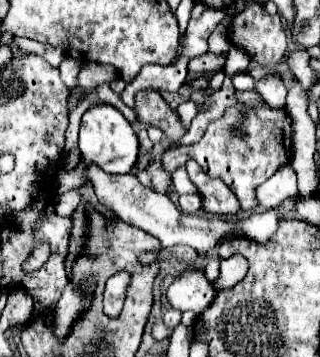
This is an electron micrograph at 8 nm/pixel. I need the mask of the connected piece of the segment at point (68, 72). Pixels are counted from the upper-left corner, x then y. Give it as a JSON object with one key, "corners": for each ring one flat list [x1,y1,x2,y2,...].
{"corners":[[66,58,64,62,62,62,62,66,60,66,60,76,62,76,62,80,64,80,64,84,72,90,72,88,76,88,76,76,78,76,78,72,80,72,80,66,78,66,80,62,78,60,74,60,74,58]]}

